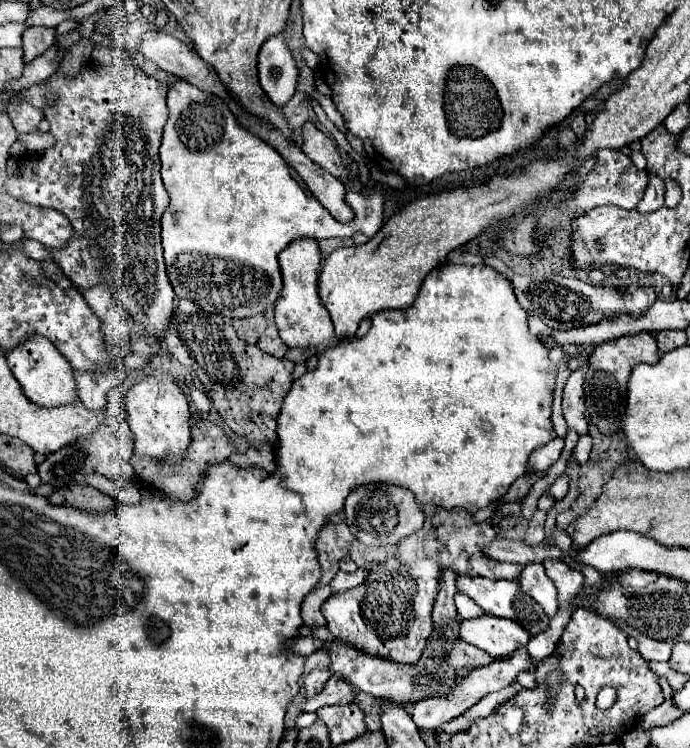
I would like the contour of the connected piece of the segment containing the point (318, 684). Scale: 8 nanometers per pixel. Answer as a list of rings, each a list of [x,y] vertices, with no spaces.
[[[313,670],[305,676],[303,680],[303,688],[305,688],[305,696],[315,696],[317,692],[321,692],[321,688],[325,686],[325,682],[329,680],[331,672],[329,670]]]

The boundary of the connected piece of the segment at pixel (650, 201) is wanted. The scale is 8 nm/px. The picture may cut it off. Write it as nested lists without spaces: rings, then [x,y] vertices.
[[[649,174],[649,184],[645,190],[643,200],[637,204],[637,212],[655,212],[657,208],[663,206],[663,180],[657,174]]]

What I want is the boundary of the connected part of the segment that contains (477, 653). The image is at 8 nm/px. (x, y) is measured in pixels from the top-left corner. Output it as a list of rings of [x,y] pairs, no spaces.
[[[461,640],[453,642],[453,648],[451,648],[449,656],[445,656],[445,660],[451,668],[457,668],[457,670],[461,670],[465,666],[467,668],[481,668],[481,666],[493,662],[491,656],[487,656],[483,650],[479,650],[475,646],[469,646]]]

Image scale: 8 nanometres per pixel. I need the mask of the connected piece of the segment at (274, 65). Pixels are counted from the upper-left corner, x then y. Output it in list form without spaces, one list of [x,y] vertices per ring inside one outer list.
[[[283,34],[265,40],[259,52],[259,82],[269,100],[283,106],[295,94],[297,78],[299,70]]]

